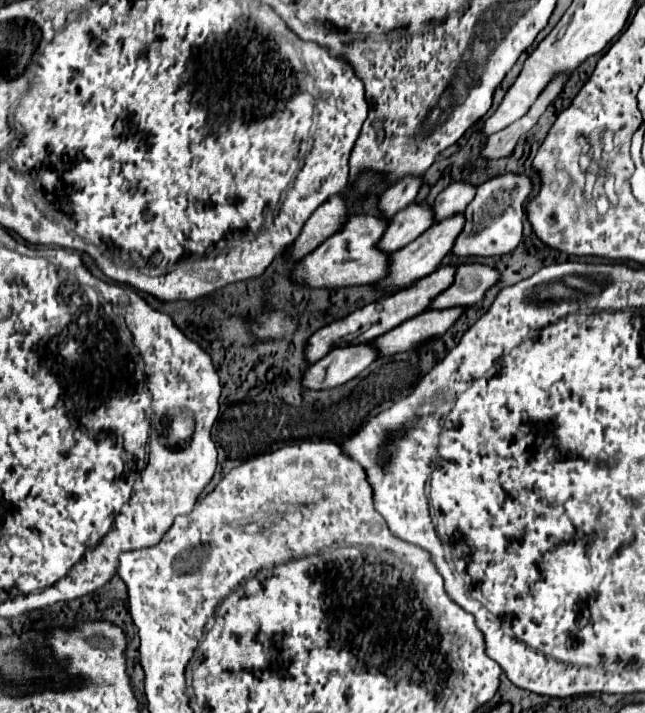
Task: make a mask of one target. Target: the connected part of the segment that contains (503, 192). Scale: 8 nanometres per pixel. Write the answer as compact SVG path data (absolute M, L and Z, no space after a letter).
M500 174L478 186L476 198L466 208L466 226L456 238L452 254L456 256L494 256L512 252L522 240L522 210L532 194L532 180L524 174Z

